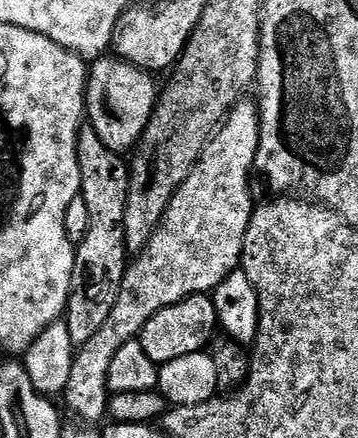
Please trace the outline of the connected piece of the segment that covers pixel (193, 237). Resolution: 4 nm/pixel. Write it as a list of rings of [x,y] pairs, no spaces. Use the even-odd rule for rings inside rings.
[[[241,99],[232,105],[219,128],[212,134],[206,147],[202,150],[200,160],[192,167],[192,172],[182,182],[180,189],[172,195],[168,209],[164,211],[156,232],[150,242],[129,263],[125,270],[121,293],[114,304],[110,316],[103,323],[98,334],[78,348],[72,358],[68,391],[63,393],[62,400],[81,421],[94,422],[104,416],[108,408],[108,371],[110,362],[114,362],[114,354],[126,346],[126,342],[137,339],[141,330],[166,306],[174,306],[191,296],[211,294],[231,272],[239,269],[240,255],[244,249],[244,235],[250,226],[250,218],[254,211],[252,192],[248,189],[248,175],[253,175],[256,167],[256,155],[260,145],[260,114],[255,103]]]

